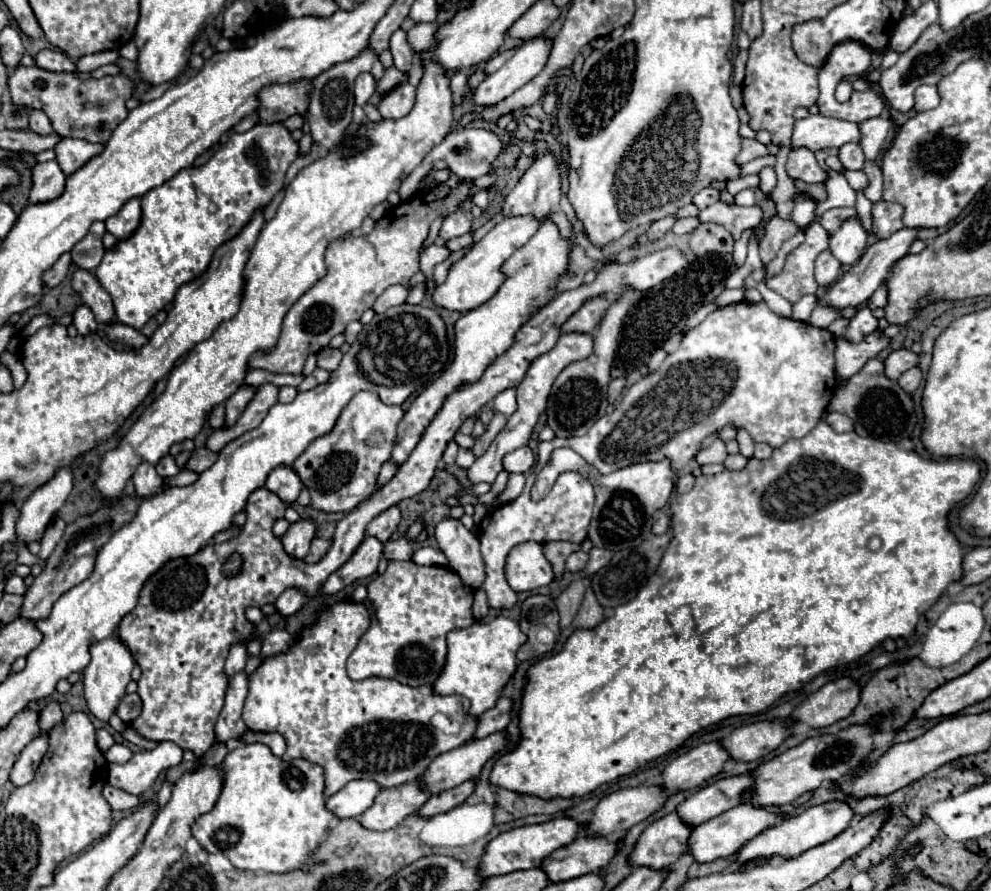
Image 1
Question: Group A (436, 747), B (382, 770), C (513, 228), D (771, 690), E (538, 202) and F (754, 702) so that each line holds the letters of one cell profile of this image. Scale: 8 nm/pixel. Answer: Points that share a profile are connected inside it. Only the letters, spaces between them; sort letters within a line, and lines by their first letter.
A B
C
D F
E

